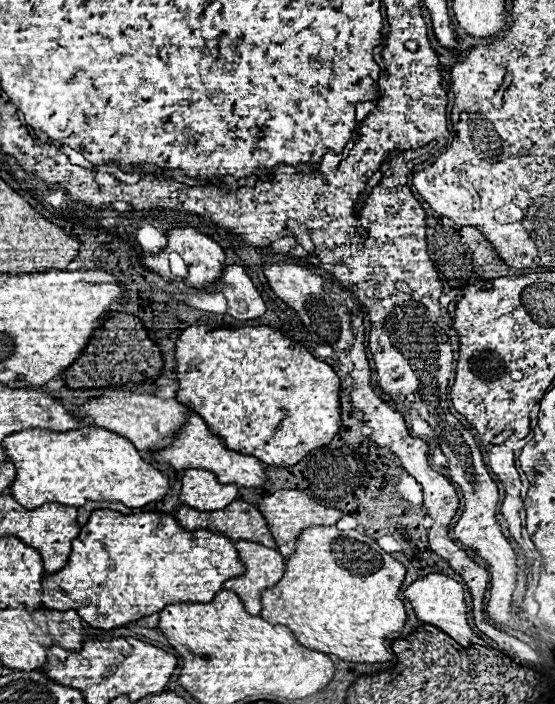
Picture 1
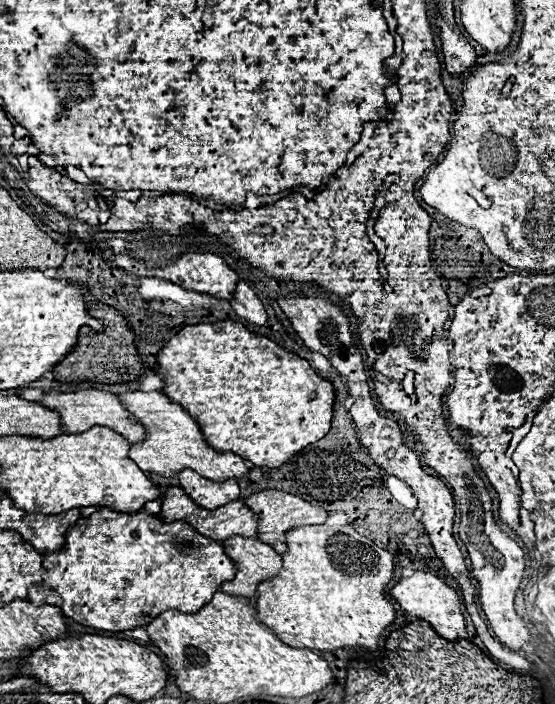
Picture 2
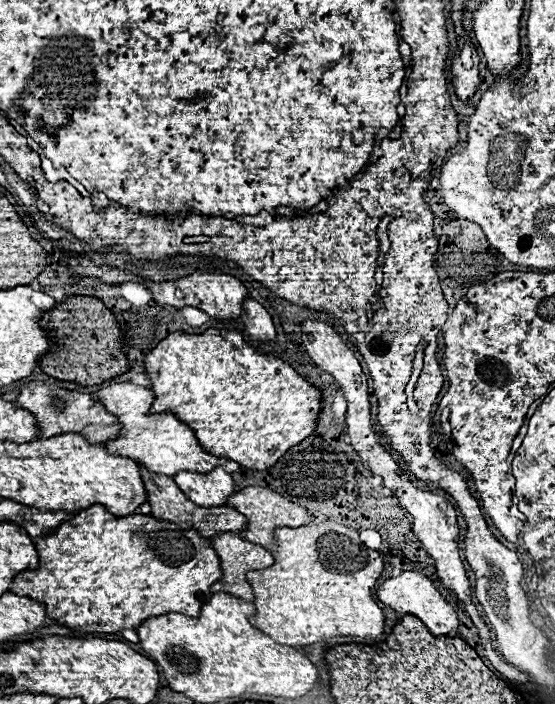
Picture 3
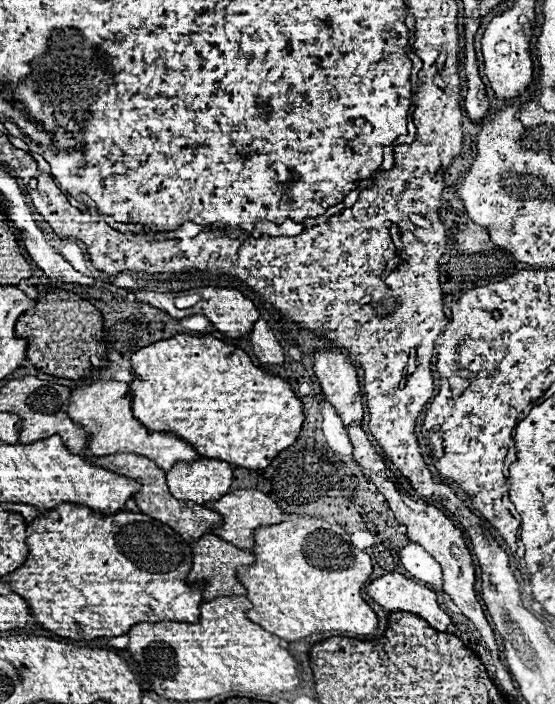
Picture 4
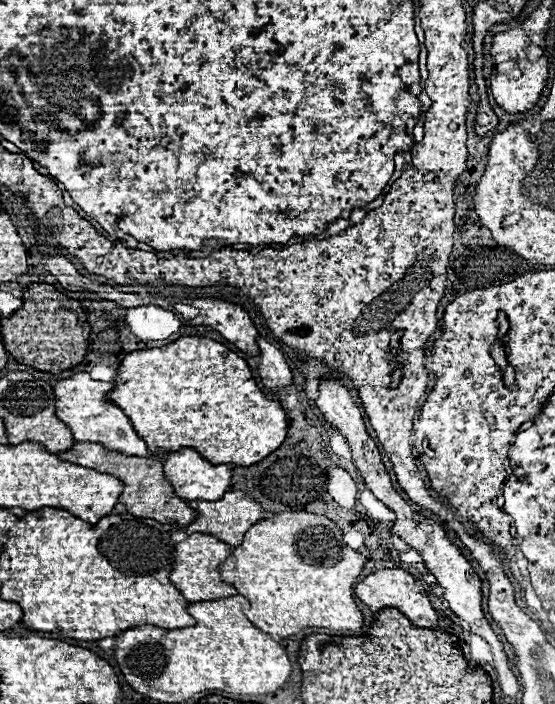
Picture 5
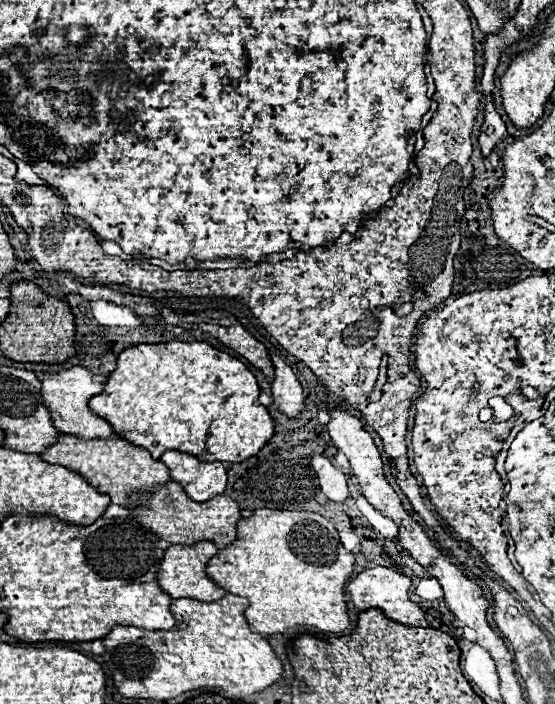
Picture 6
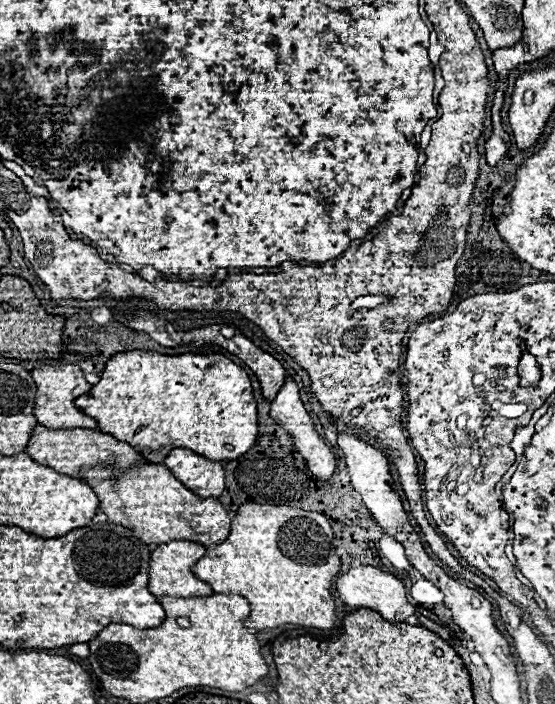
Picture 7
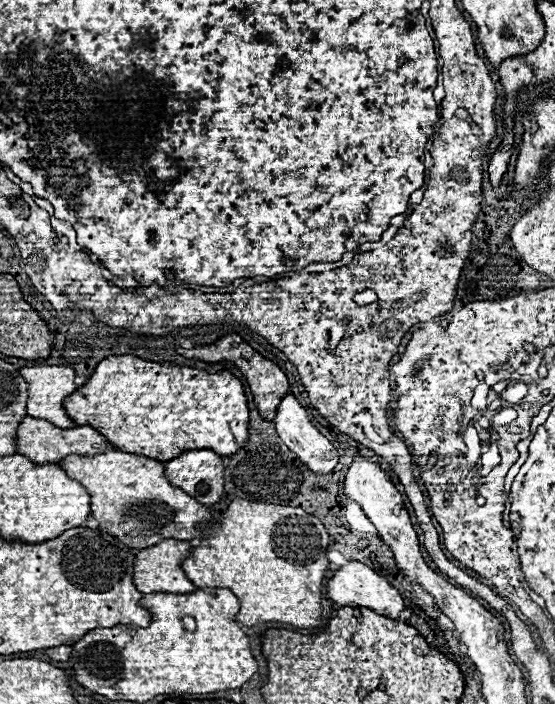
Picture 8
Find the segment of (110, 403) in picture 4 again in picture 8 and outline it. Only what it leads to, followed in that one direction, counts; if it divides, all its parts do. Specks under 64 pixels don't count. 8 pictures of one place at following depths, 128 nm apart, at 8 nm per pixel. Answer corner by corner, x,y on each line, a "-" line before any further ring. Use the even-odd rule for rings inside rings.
24,366
18,368
28,382
28,416
48,420
62,428
74,428
76,424
66,416
62,400
70,396
74,386
74,370
66,366

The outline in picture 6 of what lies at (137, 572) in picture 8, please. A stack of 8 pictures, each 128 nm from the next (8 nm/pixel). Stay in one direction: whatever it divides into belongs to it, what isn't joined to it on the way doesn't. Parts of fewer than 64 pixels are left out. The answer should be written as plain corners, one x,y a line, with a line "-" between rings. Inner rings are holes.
198,542
194,546
184,546
184,544
172,544
162,558
160,570
158,570
158,586
170,596
170,598
196,598
202,602
214,602
222,596
226,596
226,592
216,586
204,572
206,562
218,554
218,548
212,542

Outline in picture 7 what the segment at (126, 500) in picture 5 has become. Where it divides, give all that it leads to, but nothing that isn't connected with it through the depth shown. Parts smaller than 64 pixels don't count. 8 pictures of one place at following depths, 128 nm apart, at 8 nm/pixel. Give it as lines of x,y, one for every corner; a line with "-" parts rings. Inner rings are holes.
42,424
32,428
32,436
28,440
26,446
26,454
44,466
54,468
56,472
80,478
80,468
84,466
98,466
98,464
108,464
118,460
118,472
128,470
132,464
136,464
138,460
144,460
140,452
136,452
130,444
116,440
110,434
102,434
98,430
86,430
86,428
74,428
74,430
50,430
44,428

